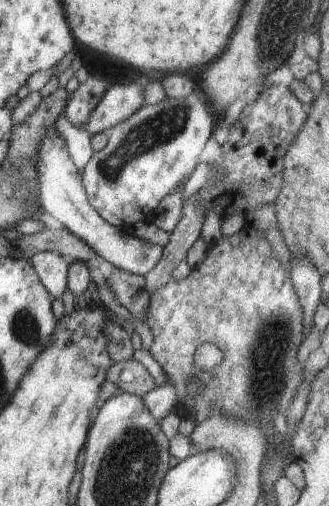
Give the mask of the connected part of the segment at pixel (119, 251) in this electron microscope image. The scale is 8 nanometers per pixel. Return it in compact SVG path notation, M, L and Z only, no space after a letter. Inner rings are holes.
M48 128L35 153L35 169L39 183L39 201L64 228L83 239L101 259L131 274L145 276L162 259L163 247L114 228L90 205L83 186L82 174L74 164L66 139L56 128Z

